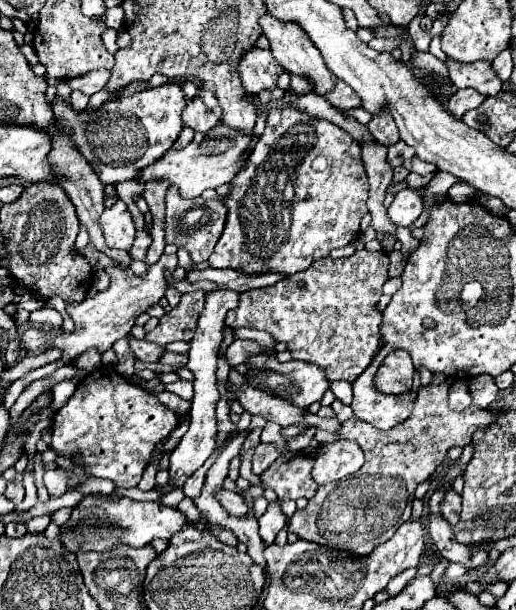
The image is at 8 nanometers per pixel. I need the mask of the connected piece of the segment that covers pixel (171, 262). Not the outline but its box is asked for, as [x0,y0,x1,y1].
[23,255,177,361]

